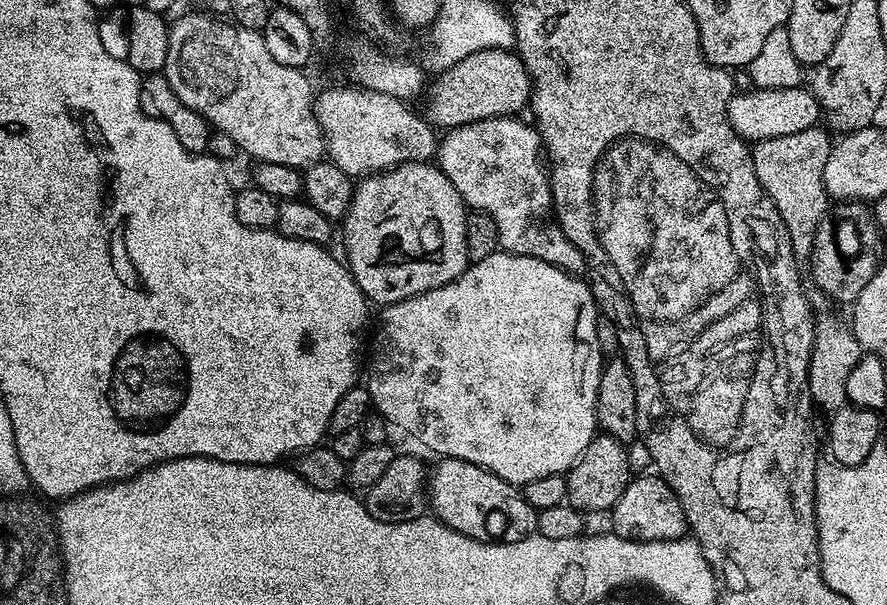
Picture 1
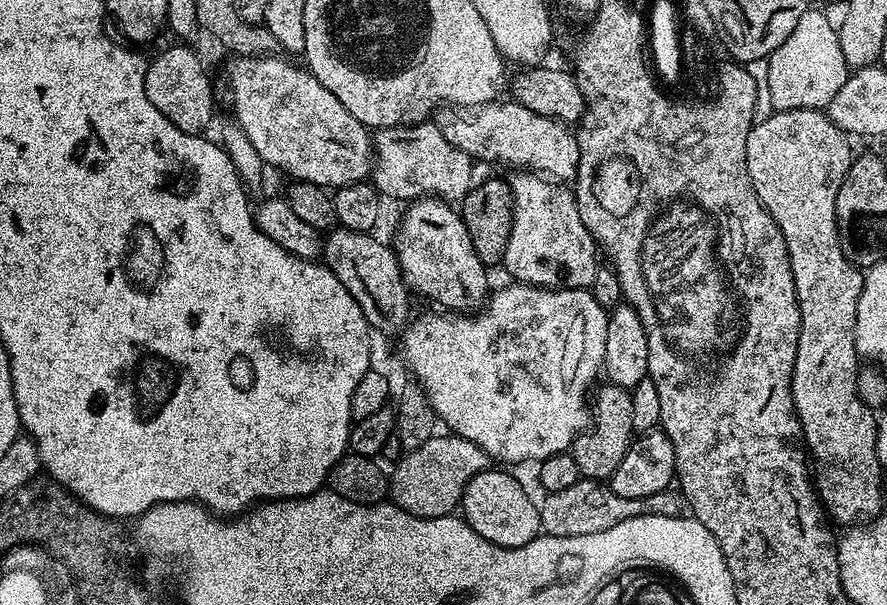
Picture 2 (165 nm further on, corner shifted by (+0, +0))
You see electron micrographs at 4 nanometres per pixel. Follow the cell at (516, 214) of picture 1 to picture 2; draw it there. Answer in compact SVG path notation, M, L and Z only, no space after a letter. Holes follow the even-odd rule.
M516 170L510 176L512 194L512 225L510 242L506 242L506 254L502 268L512 275L513 281L532 284L535 288L587 288L591 289L598 269L596 240L582 226L582 217L578 215L576 193L567 183L557 182L547 175L531 170Z

